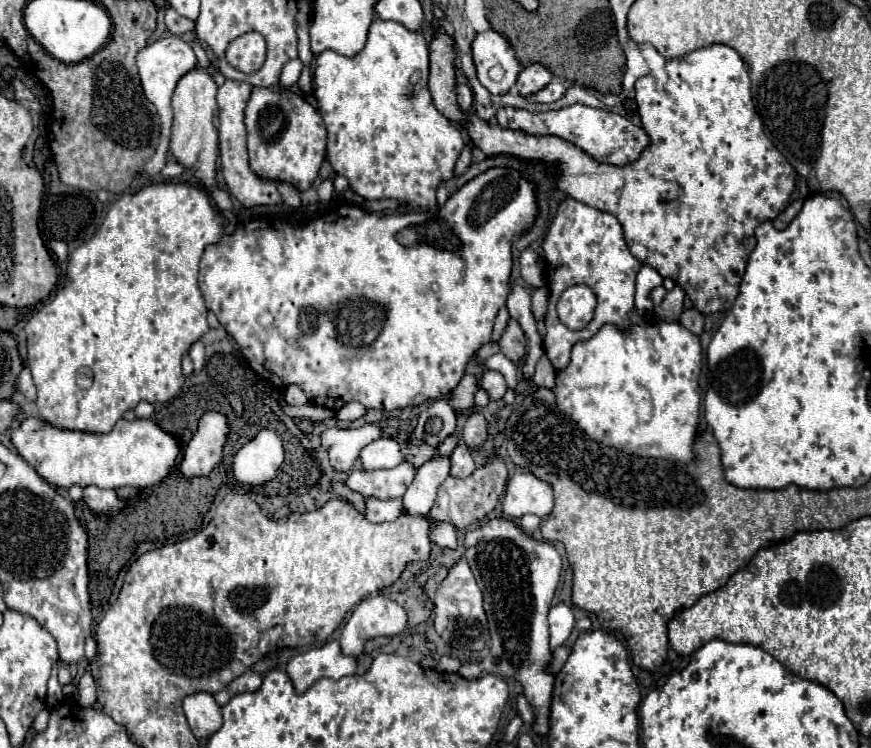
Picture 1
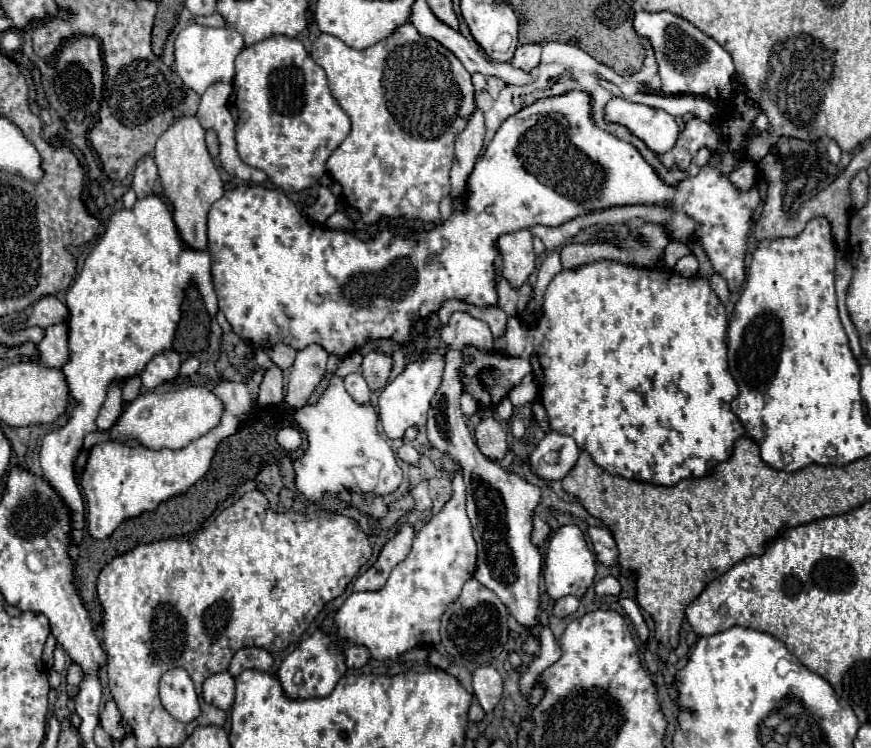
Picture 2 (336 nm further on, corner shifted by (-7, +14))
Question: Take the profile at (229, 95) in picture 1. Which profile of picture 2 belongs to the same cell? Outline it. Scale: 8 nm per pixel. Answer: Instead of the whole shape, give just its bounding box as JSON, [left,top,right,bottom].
[197,81,269,185]

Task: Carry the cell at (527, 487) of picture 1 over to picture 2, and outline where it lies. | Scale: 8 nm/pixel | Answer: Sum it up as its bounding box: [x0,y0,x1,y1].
[529,431,579,481]

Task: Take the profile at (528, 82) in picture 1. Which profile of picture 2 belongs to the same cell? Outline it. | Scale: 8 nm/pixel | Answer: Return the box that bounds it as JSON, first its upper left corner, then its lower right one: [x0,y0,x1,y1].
[511,45,541,71]

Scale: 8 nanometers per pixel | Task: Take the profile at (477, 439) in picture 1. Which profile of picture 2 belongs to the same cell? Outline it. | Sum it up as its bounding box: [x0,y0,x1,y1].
[475,417,507,461]

